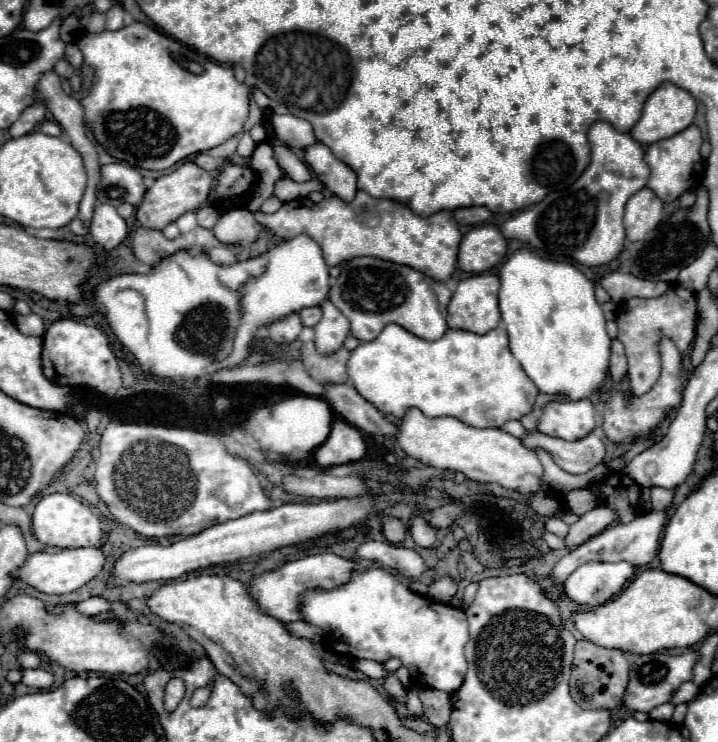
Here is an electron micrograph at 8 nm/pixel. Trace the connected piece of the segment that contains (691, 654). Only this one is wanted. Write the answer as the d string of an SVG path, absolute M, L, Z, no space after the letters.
M691 649L681 655L669 655L669 653L651 653L651 655L639 655L631 667L631 681L627 685L623 705L631 711L645 711L649 713L661 703L667 703L671 695L679 689L681 683L693 679L693 667L699 661L701 653L699 649Z

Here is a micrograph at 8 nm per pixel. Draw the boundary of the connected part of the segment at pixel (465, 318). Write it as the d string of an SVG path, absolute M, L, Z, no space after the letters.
M491 273L471 275L463 279L449 303L447 325L473 333L487 333L499 325L499 277Z

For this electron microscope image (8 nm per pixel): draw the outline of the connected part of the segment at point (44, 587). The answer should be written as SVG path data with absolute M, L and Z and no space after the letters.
M97 547L83 549L63 549L63 551L48 553L36 552L27 557L24 564L16 569L12 576L29 584L29 587L41 593L71 593L89 583L103 571L105 557Z

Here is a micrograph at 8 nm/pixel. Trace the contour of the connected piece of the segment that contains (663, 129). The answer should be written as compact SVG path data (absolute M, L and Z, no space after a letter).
M661 83L645 101L641 119L633 125L631 135L643 145L687 129L693 123L697 103L693 95L673 83Z

